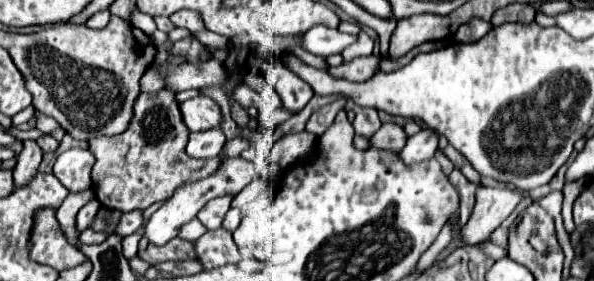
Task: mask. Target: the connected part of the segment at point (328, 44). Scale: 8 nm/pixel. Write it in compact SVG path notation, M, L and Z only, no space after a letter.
M317 24L303 34L303 48L315 56L327 58L329 54L339 54L343 48L347 48L355 40L357 36L343 34L337 28L327 28L323 24Z

